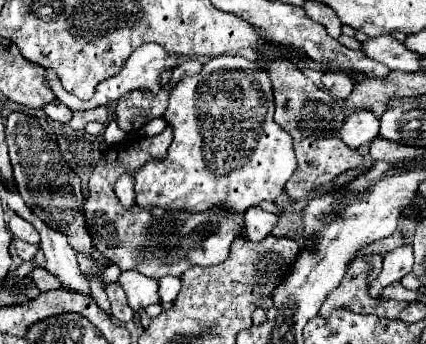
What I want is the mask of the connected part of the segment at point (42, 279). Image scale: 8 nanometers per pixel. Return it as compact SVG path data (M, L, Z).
M36 268L30 276L32 276L32 280L38 284L38 288L40 288L42 292L62 288L62 282L60 282L54 274L50 274L46 268Z

